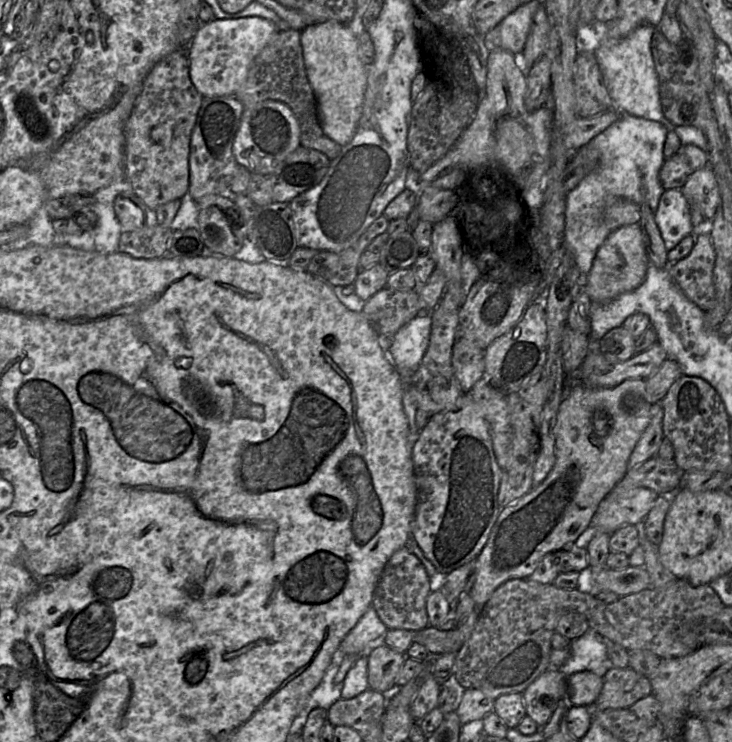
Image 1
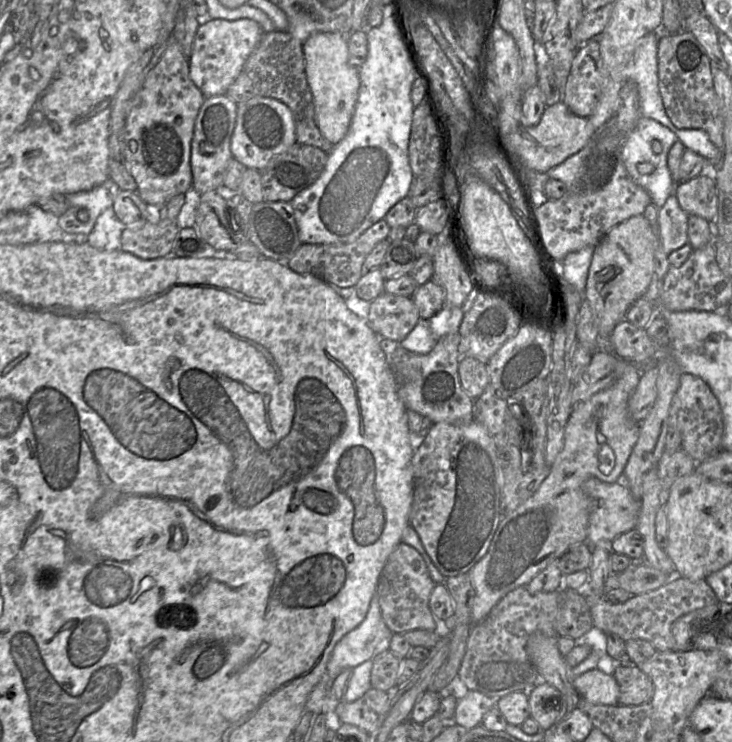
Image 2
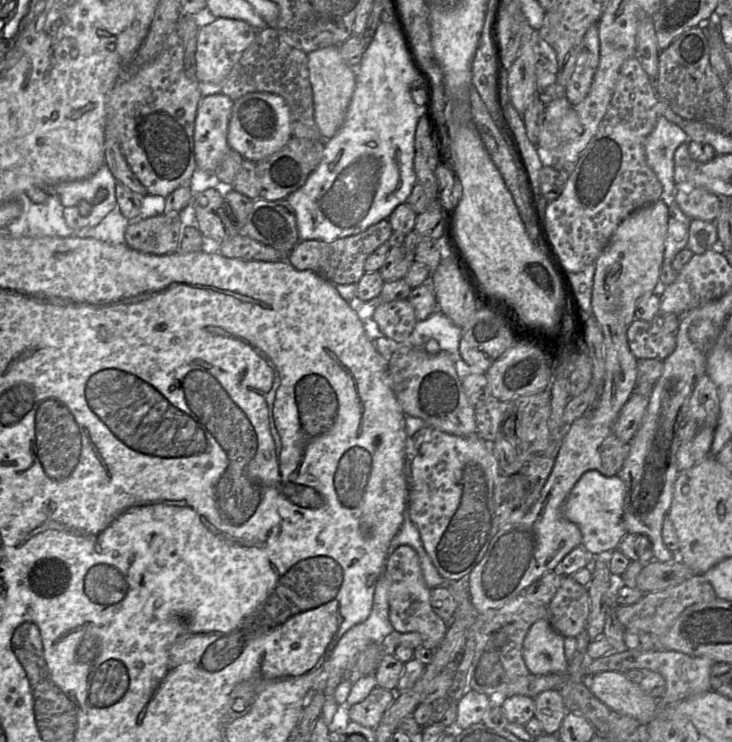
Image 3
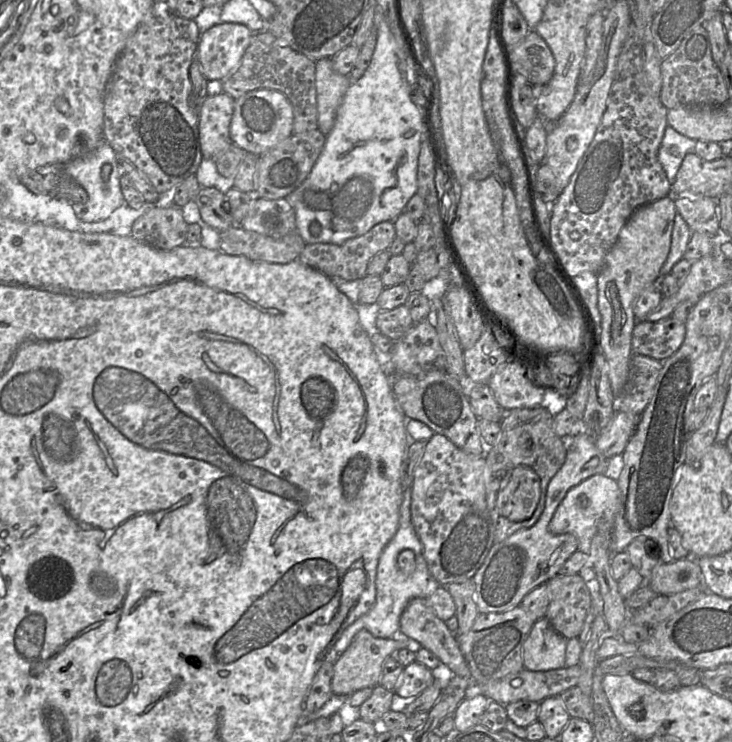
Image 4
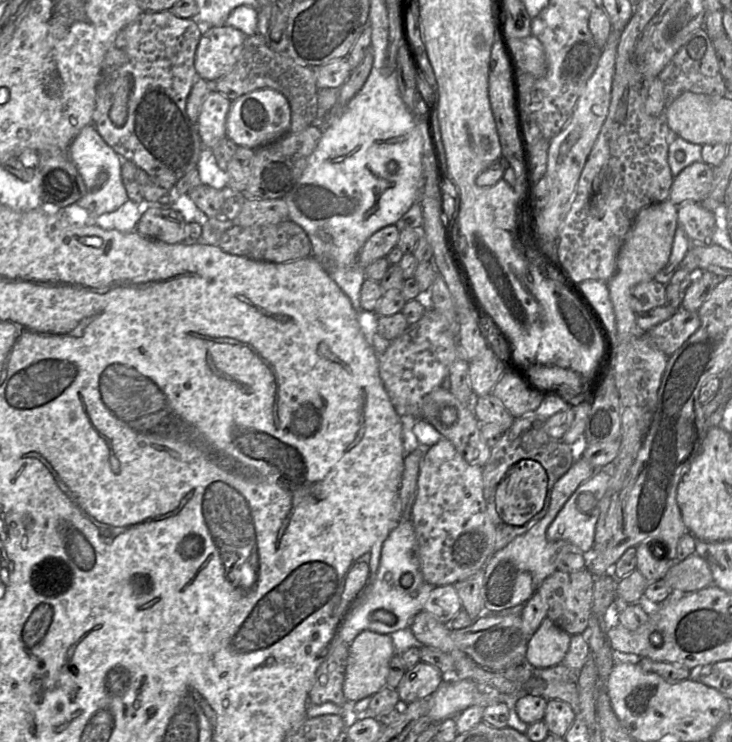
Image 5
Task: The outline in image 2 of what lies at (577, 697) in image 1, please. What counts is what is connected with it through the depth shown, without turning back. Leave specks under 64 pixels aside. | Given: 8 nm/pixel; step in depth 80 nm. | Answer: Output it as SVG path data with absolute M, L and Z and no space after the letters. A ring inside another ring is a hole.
M599 669L587 671L573 679L573 686L580 699L589 703L619 705L619 685L610 673Z

